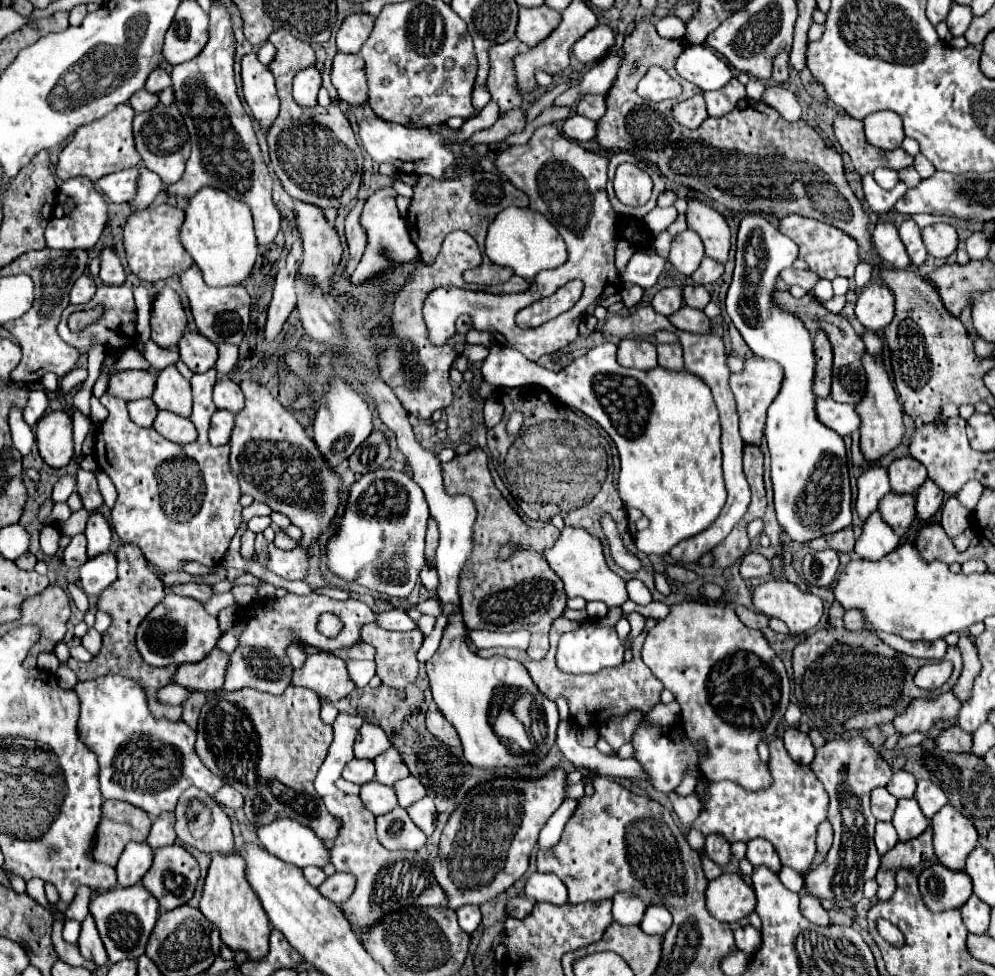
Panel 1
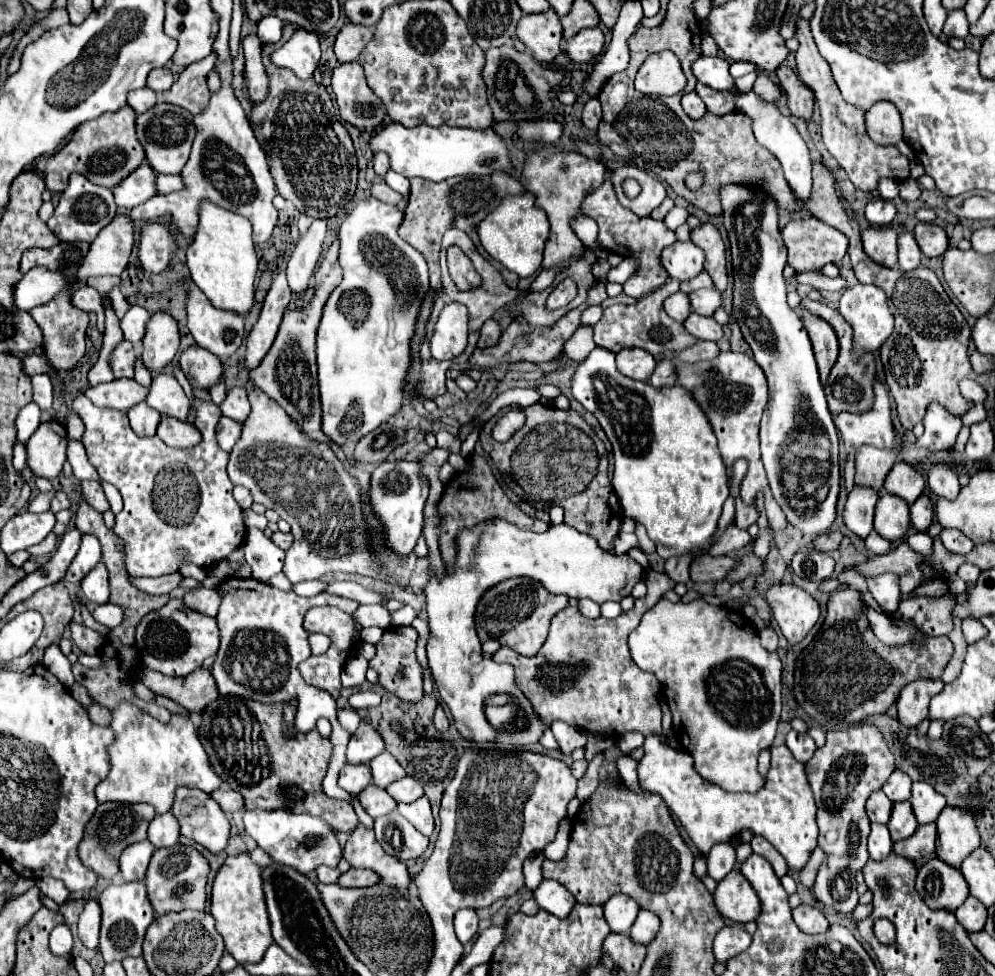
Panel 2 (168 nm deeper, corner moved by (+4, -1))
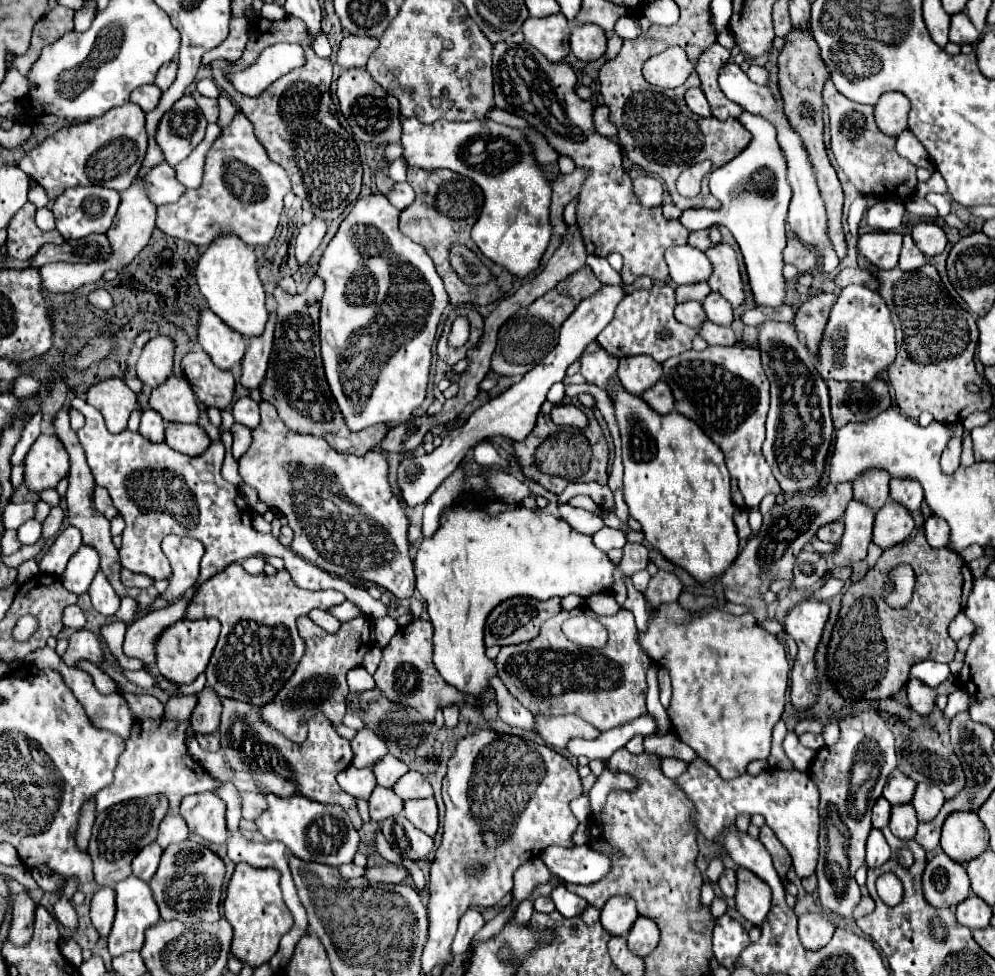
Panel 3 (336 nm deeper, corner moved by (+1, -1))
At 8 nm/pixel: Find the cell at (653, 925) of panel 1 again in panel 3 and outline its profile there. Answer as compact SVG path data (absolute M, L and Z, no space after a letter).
M639 916L627 934L627 946L635 956L645 958L649 952L655 950L659 942L659 928L653 920Z

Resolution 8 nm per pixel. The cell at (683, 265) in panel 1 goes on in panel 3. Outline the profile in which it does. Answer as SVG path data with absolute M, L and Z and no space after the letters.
M675 246L667 250L669 274L677 286L707 282L713 268L709 258L693 246Z

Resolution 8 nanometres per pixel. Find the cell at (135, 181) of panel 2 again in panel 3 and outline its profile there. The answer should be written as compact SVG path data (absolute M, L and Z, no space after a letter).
M167 162L155 166L147 174L147 192L149 198L159 206L159 204L171 204L179 200L179 196L185 192L185 186L177 180L175 168L169 166Z

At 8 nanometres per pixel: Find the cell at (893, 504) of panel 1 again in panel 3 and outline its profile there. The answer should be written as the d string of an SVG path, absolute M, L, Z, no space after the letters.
M887 502L875 516L875 528L873 528L873 542L887 550L895 544L901 544L909 538L913 532L913 516L907 508L903 508L897 502Z

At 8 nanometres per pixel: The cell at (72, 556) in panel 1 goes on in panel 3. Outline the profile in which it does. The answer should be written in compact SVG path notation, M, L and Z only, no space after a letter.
M67 526L67 528L55 538L55 542L49 546L49 550L45 552L45 556L41 558L39 570L41 570L43 574L59 576L59 574L65 570L69 558L77 552L77 548L79 548L81 544L83 544L83 542L81 542L79 530Z

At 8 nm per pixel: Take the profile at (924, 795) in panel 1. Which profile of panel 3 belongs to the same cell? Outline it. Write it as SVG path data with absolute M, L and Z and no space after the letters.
M917 784L915 796L913 796L913 806L917 810L919 822L933 820L939 814L943 802L945 802L943 792L937 786L933 786L933 784Z

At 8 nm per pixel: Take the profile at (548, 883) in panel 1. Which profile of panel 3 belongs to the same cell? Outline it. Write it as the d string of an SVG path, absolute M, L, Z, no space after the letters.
M557 886L557 888L551 892L551 898L553 898L557 910L559 910L563 916L567 916L567 918L571 918L571 916L583 912L583 910L589 906L587 900L583 900L581 896L569 892L565 886Z

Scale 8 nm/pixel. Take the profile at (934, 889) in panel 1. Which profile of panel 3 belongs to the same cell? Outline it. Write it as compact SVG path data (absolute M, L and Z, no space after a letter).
M937 852L929 858L923 872L923 892L931 906L955 908L971 894L965 866L951 860L945 852Z

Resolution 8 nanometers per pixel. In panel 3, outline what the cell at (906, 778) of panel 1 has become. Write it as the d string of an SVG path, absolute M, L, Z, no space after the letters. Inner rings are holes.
M893 770L883 788L883 798L887 798L889 804L893 804L893 806L907 804L907 802L911 802L913 792L915 792L915 782L909 776L905 776L903 772ZM899 800L907 800L907 802L899 802Z

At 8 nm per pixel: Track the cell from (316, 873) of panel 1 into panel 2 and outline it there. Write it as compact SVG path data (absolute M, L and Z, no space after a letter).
M320 866L316 868L316 880L320 880L322 884L328 884L328 882L336 882L340 876L340 872L336 868L328 868L328 866Z

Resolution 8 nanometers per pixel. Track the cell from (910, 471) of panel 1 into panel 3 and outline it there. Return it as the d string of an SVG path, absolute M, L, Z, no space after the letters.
M893 478L891 480L891 500L903 504L909 512L919 510L923 502L923 488L917 480L909 478Z

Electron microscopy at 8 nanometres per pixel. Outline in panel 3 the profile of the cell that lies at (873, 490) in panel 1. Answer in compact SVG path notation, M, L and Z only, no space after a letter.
M851 500L845 510L843 522L845 522L845 532L843 532L839 548L833 552L833 564L851 568L855 562L865 560L867 556L875 512L869 506L859 504L857 500Z

